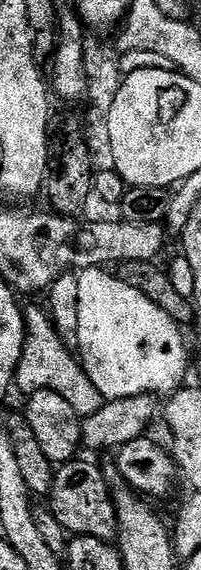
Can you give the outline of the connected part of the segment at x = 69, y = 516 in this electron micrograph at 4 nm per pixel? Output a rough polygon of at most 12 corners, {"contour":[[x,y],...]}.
{"contour":[[91,461],[60,464],[51,514],[68,534],[114,542],[111,486]]}

